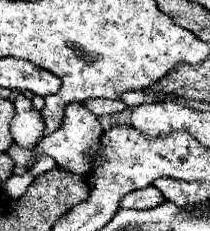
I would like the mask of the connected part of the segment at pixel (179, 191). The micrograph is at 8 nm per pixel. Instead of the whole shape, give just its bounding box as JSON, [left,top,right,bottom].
[154,179,192,207]

